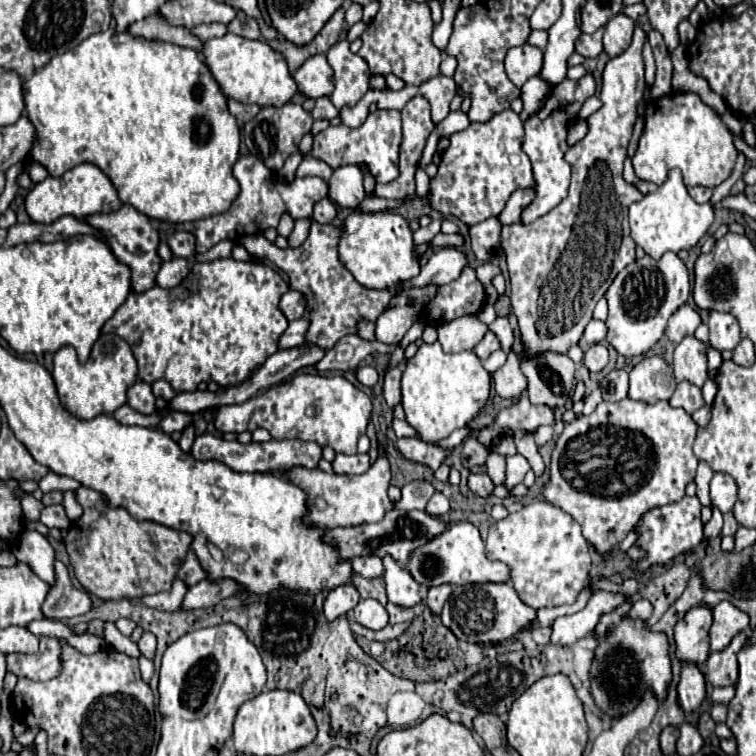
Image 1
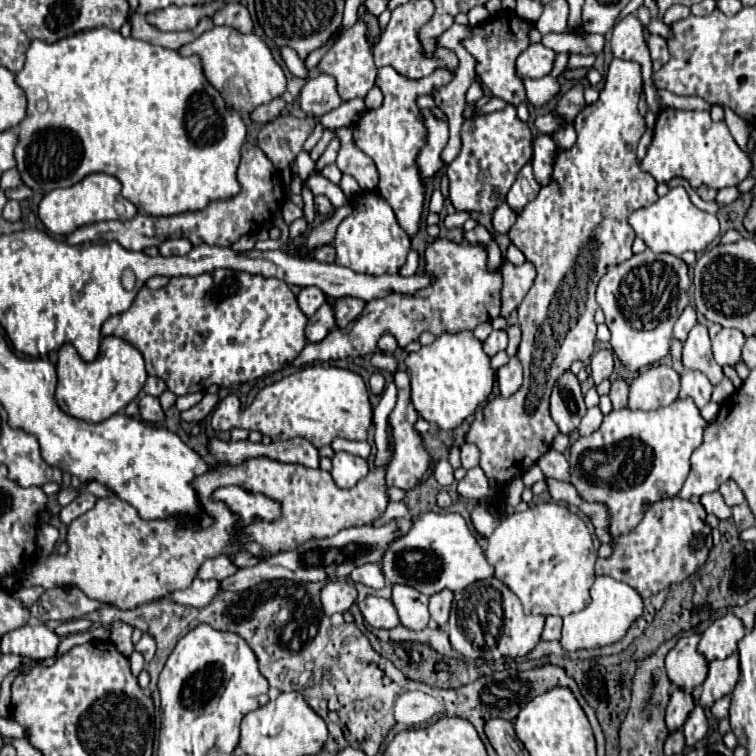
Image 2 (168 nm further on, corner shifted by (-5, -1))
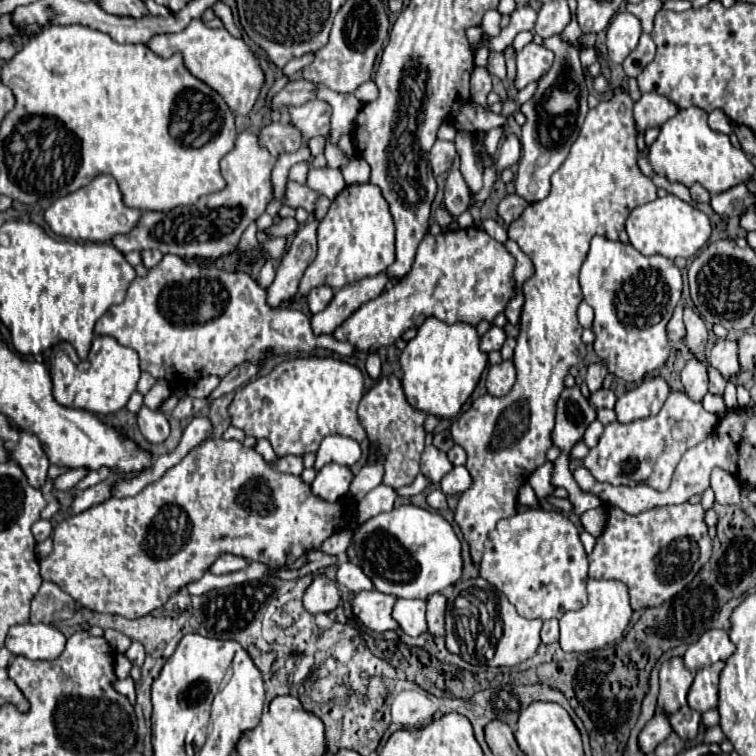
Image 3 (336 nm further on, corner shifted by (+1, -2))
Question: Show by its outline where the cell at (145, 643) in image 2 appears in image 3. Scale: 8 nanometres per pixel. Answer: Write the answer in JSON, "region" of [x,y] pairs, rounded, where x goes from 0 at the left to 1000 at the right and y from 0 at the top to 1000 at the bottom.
{"region":[[[175,849],[175,854],[167,860],[167,870],[177,881],[188,881],[190,878],[190,854],[185,849]]]}

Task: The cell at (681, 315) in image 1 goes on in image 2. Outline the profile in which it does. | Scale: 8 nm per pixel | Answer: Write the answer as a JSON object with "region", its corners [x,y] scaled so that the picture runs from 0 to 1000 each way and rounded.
{"region":[[[907,406],[905,409],[905,414],[899,417],[899,422],[894,425],[894,430],[892,430],[892,448],[897,448],[897,451],[907,451],[907,446],[910,446],[910,438],[918,433],[923,427],[923,422],[921,422],[921,411],[918,411],[918,406]]]}

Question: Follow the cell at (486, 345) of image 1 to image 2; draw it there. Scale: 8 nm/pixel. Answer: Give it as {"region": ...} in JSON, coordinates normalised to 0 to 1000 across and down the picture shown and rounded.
{"region":[[[651,438],[648,446],[638,454],[638,456],[640,456],[640,467],[643,467],[646,472],[653,472],[659,464],[669,462],[669,454],[672,454],[669,438]]]}

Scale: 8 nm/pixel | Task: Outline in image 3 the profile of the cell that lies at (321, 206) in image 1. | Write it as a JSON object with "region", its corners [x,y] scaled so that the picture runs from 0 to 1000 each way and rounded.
{"region":[[[381,238],[378,243],[378,257],[376,257],[376,267],[381,275],[392,278],[392,275],[402,275],[405,280],[415,280],[415,265],[418,265],[418,254],[410,251],[402,243],[394,243],[389,238]]]}

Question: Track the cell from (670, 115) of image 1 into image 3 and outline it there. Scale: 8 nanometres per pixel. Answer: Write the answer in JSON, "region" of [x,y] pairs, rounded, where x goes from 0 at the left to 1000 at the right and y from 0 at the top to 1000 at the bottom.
{"region":[[[923,140],[899,146],[873,169],[873,180],[857,198],[857,212],[865,228],[884,235],[886,241],[899,241],[905,246],[926,241],[939,257],[950,257],[987,241],[997,230],[997,220],[979,196],[966,190],[960,177],[944,175],[934,159],[937,151]]]}

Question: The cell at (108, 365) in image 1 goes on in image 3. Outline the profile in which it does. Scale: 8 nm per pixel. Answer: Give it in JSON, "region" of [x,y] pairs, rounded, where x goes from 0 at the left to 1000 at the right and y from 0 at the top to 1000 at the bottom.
{"region":[[[127,444],[114,476],[106,476],[98,458],[79,452],[69,460],[66,471],[66,497],[71,508],[71,526],[82,537],[108,540],[122,548],[148,548],[167,537],[172,521],[180,516],[185,500],[183,468],[177,463],[151,452],[146,444]]]}

